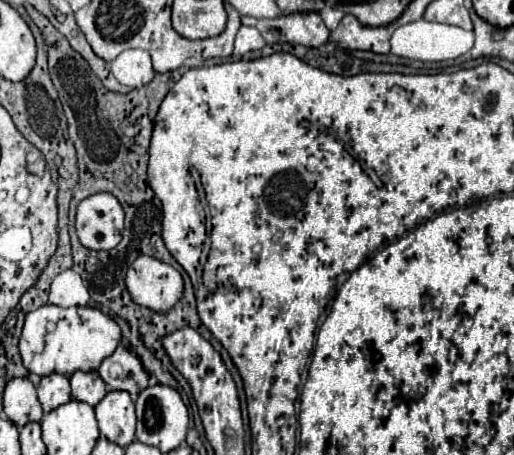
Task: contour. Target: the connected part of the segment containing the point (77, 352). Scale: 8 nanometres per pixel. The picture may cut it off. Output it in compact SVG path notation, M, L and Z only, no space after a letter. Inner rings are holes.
M42 305L26 315L20 337L20 355L24 367L40 377L50 373L72 375L74 371L98 369L98 365L114 353L120 337L118 323L94 307Z

